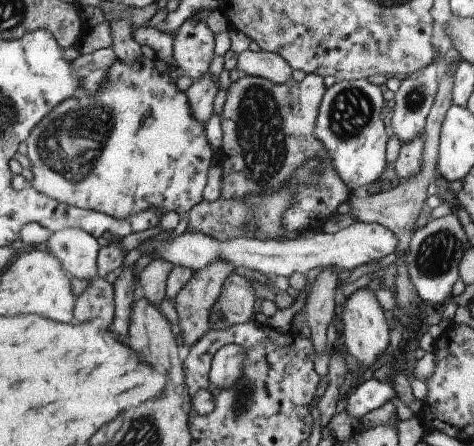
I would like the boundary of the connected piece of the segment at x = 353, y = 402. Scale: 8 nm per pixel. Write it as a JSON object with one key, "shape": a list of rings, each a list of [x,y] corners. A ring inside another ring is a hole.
{"shape":[[[383,378],[383,380],[363,380],[363,384],[359,384],[353,394],[347,400],[347,408],[345,412],[351,418],[361,420],[367,412],[381,408],[385,402],[391,402],[395,396],[395,390],[391,386],[391,380]]]}

